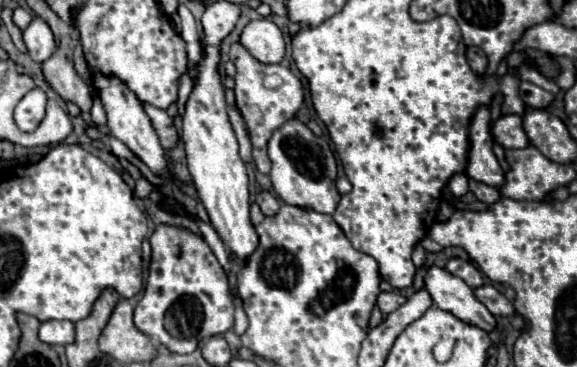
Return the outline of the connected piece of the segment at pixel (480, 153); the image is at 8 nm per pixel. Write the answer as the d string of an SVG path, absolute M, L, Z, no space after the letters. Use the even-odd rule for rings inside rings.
M486 104L478 106L472 124L470 124L470 160L468 160L468 170L466 174L472 180L484 182L488 186L500 184L504 180L504 170L498 164L494 152L492 152L492 136L488 132L490 124L490 108Z

